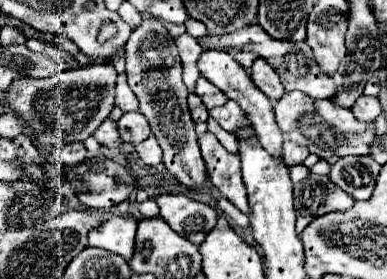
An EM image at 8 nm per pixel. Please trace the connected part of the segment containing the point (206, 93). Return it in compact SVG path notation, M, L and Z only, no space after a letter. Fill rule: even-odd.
M199 77L195 93L203 99L203 103L205 103L207 109L213 109L213 107L219 107L219 105L227 103L227 95L221 89L213 87L205 77Z

